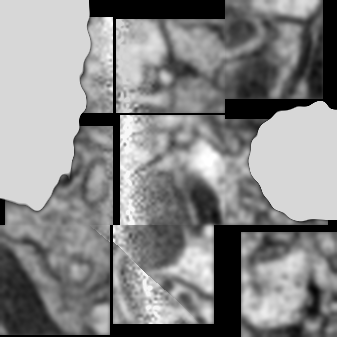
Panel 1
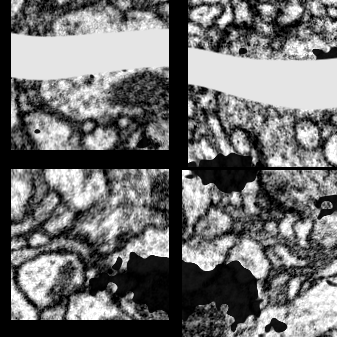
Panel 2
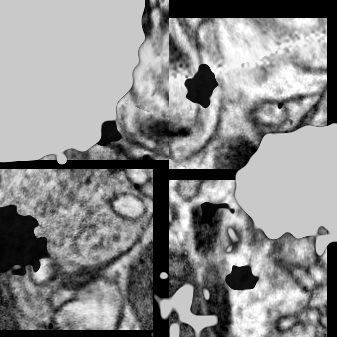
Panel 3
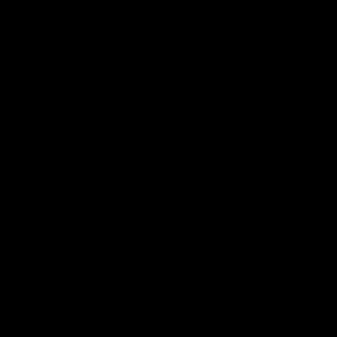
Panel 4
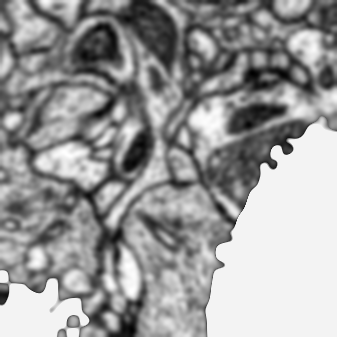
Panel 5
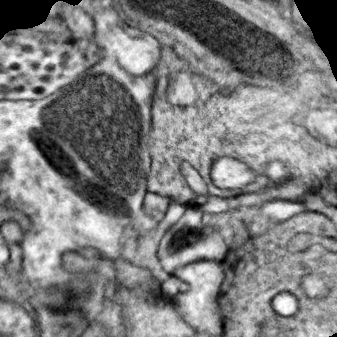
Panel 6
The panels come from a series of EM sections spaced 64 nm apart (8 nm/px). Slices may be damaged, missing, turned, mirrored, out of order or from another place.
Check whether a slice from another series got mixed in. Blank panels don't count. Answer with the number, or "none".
2

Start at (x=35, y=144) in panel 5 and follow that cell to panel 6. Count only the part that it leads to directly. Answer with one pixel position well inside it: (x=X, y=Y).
(x=156, y=323)

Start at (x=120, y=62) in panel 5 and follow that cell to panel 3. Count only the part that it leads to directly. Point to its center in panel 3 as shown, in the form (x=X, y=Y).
(x=274, y=115)

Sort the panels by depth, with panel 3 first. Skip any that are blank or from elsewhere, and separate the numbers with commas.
3, 6, 1, 5

